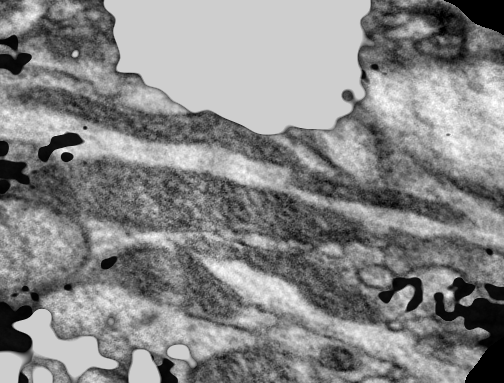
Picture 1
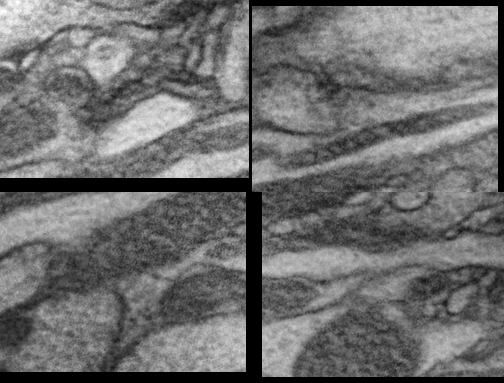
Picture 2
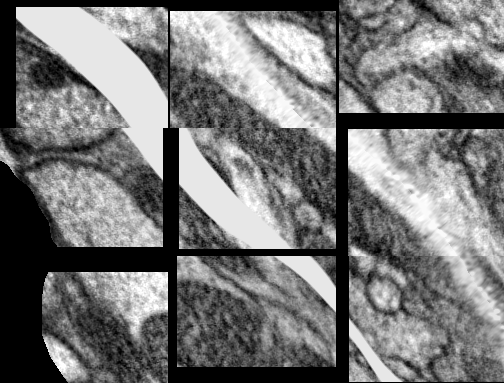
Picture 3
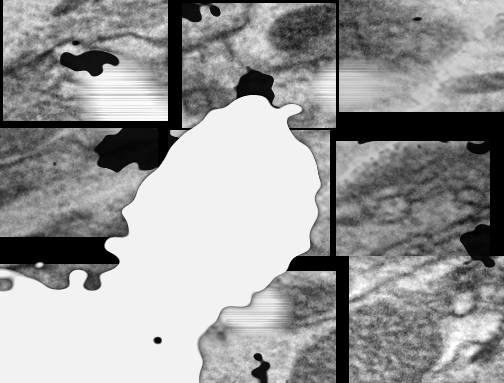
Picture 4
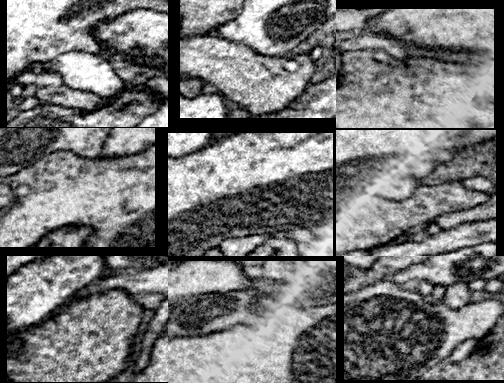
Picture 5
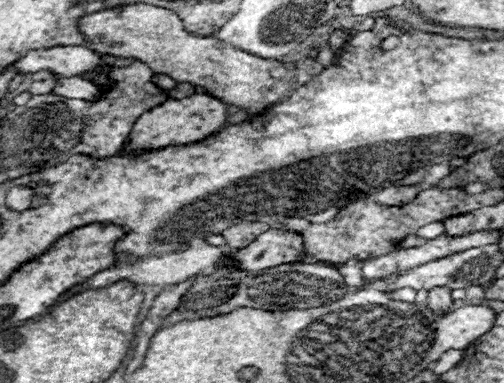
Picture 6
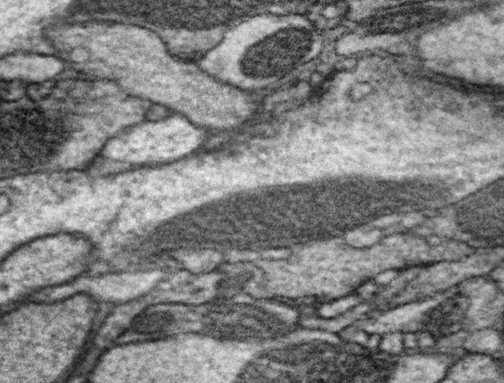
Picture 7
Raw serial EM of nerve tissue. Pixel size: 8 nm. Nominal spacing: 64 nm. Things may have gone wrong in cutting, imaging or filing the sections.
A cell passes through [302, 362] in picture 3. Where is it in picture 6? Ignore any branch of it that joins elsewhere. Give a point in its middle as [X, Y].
[474, 267]

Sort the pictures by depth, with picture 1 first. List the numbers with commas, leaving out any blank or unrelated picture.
1, 2, 3, 4, 5, 6, 7

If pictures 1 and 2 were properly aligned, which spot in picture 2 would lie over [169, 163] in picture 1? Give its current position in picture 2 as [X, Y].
[159, 196]

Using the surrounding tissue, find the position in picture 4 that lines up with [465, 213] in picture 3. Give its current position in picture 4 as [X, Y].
[392, 93]

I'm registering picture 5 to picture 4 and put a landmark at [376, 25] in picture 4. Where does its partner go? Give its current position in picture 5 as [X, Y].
[362, 52]

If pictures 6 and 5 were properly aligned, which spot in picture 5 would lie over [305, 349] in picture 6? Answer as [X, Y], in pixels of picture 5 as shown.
[311, 346]

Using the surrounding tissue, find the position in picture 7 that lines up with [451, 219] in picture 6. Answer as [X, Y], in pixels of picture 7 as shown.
[412, 269]

